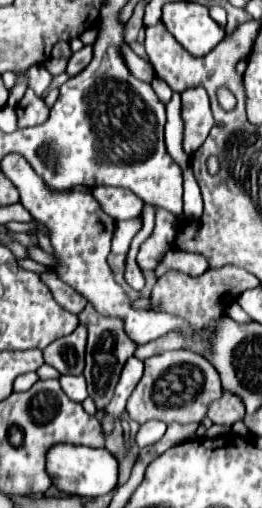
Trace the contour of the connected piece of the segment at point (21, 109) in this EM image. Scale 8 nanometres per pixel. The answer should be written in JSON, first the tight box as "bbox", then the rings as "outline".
{"bbox":[16,90,50,128],"outline":[[[26,90],[24,98],[18,102],[16,106],[16,116],[18,116],[18,128],[26,128],[26,126],[38,126],[44,124],[48,118],[50,110],[46,106],[46,102],[36,96],[32,90]]]}

